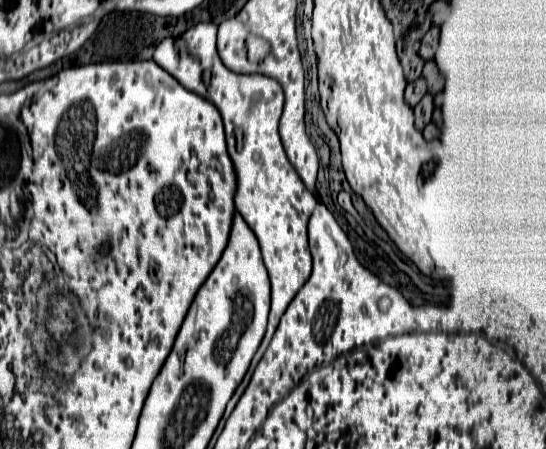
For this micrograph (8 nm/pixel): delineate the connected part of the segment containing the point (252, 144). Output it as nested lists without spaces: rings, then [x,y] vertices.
[[[201,22],[195,24],[193,28],[189,28],[181,38],[165,38],[155,54],[153,60],[167,70],[173,78],[177,78],[177,82],[181,82],[181,86],[185,86],[187,90],[203,96],[205,100],[209,100],[211,104],[217,106],[217,110],[221,112],[223,124],[225,124],[225,136],[227,136],[227,152],[231,156],[233,168],[235,168],[235,176],[237,176],[237,188],[235,188],[235,208],[237,212],[245,218],[245,222],[249,224],[249,228],[255,232],[259,246],[261,246],[261,254],[263,254],[263,262],[267,266],[269,278],[271,278],[271,312],[269,312],[269,326],[267,326],[267,334],[253,358],[253,364],[249,368],[249,374],[253,370],[253,366],[259,362],[259,358],[263,356],[263,352],[269,346],[269,340],[279,324],[279,318],[283,316],[283,312],[287,310],[289,302],[295,298],[297,290],[307,282],[309,274],[312,271],[312,256],[309,254],[309,244],[307,244],[307,220],[317,204],[315,196],[305,188],[305,184],[301,182],[299,174],[295,172],[295,168],[291,166],[291,162],[287,160],[287,154],[283,150],[283,144],[279,140],[279,118],[281,118],[281,110],[283,110],[283,88],[275,78],[263,76],[263,74],[235,74],[231,70],[227,70],[221,62],[221,58],[217,56],[217,48],[215,48],[215,38],[217,38],[217,26],[213,22]]]

